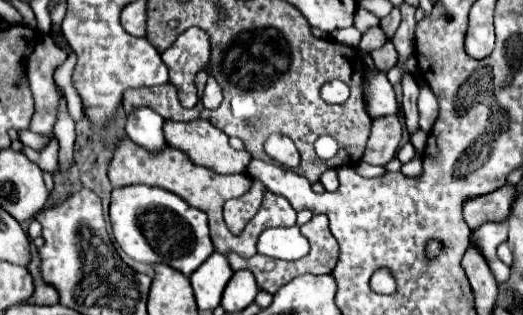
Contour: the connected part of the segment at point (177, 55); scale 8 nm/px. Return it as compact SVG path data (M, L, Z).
M188 28L178 40L162 52L162 60L170 68L170 82L176 86L181 104L193 108L198 100L194 78L200 70L210 74L210 36L202 28Z

